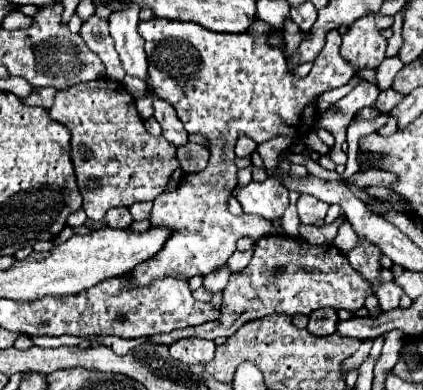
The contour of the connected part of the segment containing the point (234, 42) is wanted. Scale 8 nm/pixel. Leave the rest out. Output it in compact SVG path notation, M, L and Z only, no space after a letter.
M154 16L152 20L140 22L138 32L146 40L146 54L148 54L148 88L150 94L166 100L182 120L188 134L204 134L210 142L210 162L206 170L198 174L186 174L180 186L174 192L164 192L154 200L154 208L150 212L152 226L172 228L172 238L166 240L164 248L150 260L138 264L132 270L132 280L138 286L146 286L156 278L180 278L190 280L192 276L206 276L226 264L226 260L236 252L236 240L242 236L260 240L270 234L284 236L280 226L274 226L270 220L262 216L234 216L228 212L228 198L234 190L236 182L236 164L234 164L234 144L240 136L250 136L256 144L266 142L274 136L288 136L292 140L300 140L306 132L312 130L316 122L316 98L332 88L340 88L347 84L355 75L353 65L346 62L340 55L342 36L338 30L328 32L326 46L322 48L320 56L312 62L312 70L306 78L298 78L286 70L286 56L282 50L272 48L268 44L268 24L262 20L254 20L250 30L244 34L220 34L206 28L200 28L192 22L174 22Z

